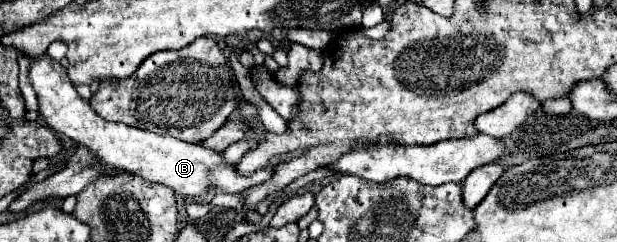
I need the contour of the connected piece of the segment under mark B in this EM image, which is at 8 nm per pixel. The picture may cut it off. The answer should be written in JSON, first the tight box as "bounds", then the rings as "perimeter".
{"bounds":[30,55,302,199],"perimeter":[[[42,55],[40,59],[34,59],[30,65],[30,81],[38,93],[38,103],[40,103],[40,113],[50,129],[56,133],[66,135],[78,145],[84,145],[90,153],[94,153],[104,165],[110,165],[118,171],[140,175],[142,179],[150,183],[162,183],[170,187],[174,193],[190,199],[198,199],[200,195],[206,193],[208,187],[218,187],[224,189],[224,193],[240,193],[246,191],[254,185],[260,185],[268,181],[274,175],[274,167],[286,159],[294,159],[302,155],[302,151],[292,151],[280,157],[270,159],[266,167],[262,167],[258,173],[252,175],[240,175],[236,165],[228,165],[224,161],[224,155],[218,151],[210,151],[208,147],[194,145],[194,143],[184,143],[178,141],[170,135],[158,135],[150,131],[142,131],[136,127],[128,127],[124,123],[108,123],[102,117],[94,113],[88,101],[84,101],[74,85],[68,79],[66,69],[50,59],[48,55]]]}

